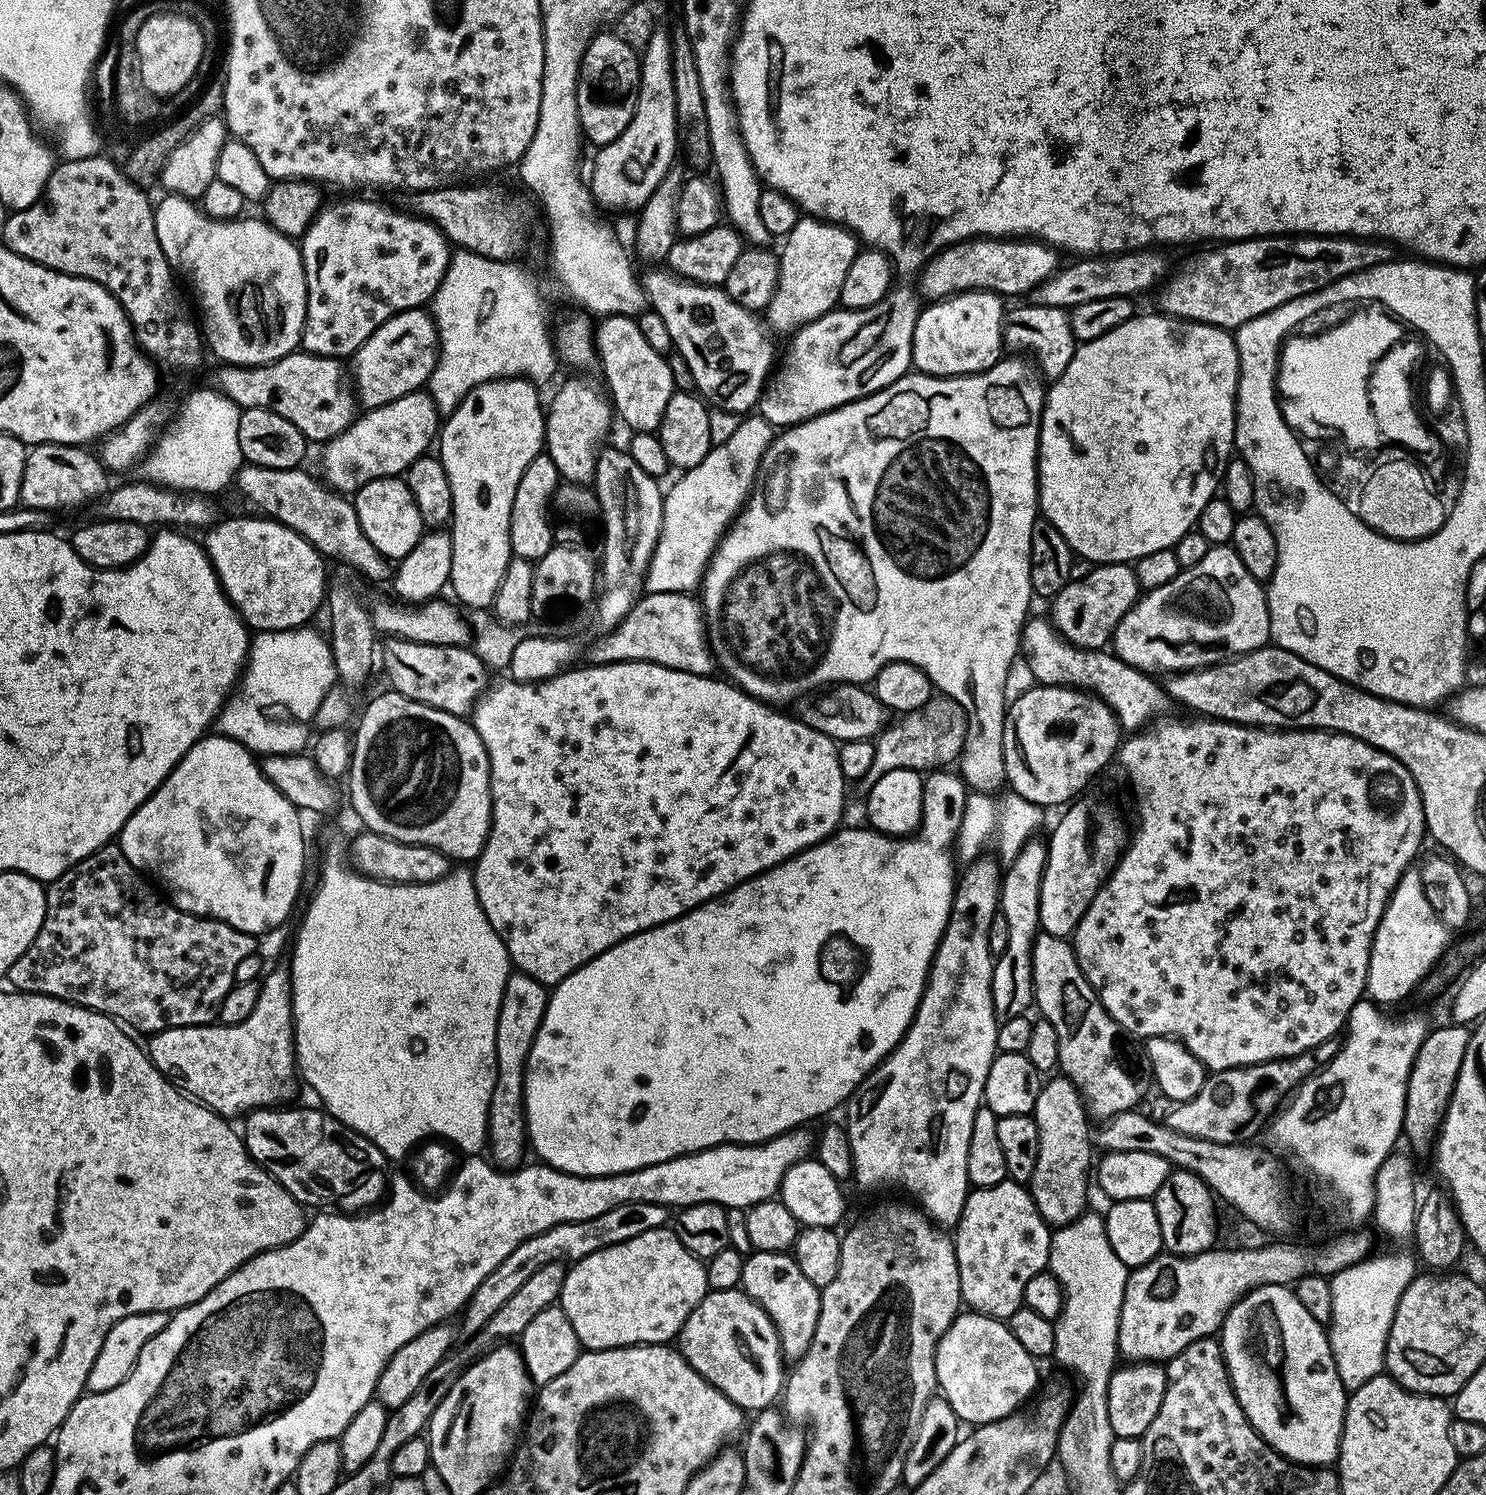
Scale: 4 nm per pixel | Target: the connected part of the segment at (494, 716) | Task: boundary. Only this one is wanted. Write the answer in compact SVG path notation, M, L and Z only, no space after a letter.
M627 660L621 664L592 664L587 666L588 668L580 667L573 666L558 673L557 676L552 676L548 680L540 680L536 684L527 684L511 678L504 678L501 684L493 683L485 691L484 695L476 701L476 706L470 713L470 723L482 738L484 749L488 755L490 778L492 779L492 825L488 831L484 849L480 851L479 856L474 861L478 902L486 914L486 918L490 918L490 926L494 926L494 930L498 930L498 938L502 938L502 942L508 951L508 959L514 965L515 971L524 972L530 978L534 978L546 986L555 986L562 983L566 977L574 974L574 970L578 970L598 954L610 950L610 946L614 946L634 934L645 932L647 928L653 928L683 916L685 912L696 908L700 904L705 904L707 900L712 900L714 897L728 892L734 886L738 886L774 866L785 864L792 856L804 852L807 848L813 848L816 844L821 844L841 827L842 821L840 819L844 816L844 787L846 787L846 781L842 774L842 766L838 764L840 749L837 741L831 740L830 737L818 730L814 730L795 715L792 715L793 717L783 716L780 713L783 711L765 704L763 700L754 699L749 692L742 691L741 688L737 688L735 684L727 679L719 678L720 680L715 680L715 675L712 674L699 676L693 672L674 670L661 664L647 664L645 660Z

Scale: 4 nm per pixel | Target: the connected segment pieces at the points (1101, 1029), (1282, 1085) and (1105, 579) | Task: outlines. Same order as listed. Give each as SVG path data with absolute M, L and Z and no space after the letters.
M1042 930L1037 932L1036 940L1032 943L1032 976L1035 1007L1040 1007L1039 1015L1048 1020L1058 1033L1059 1071L1080 1092L1084 1107L1095 1119L1097 1116L1097 1121L1100 1122L1123 1112L1139 1109L1148 1087L1153 1087L1152 1070L1144 1059L1141 1045L1122 1026L1118 1026L1114 1018L1110 1018L1110 1014L1096 997L1096 992L1078 966L1076 949L1065 937L1046 934Z
M1333 1038L1320 1044L1314 1054L1304 1053L1294 1059L1271 1060L1211 1073L1202 1090L1186 1103L1175 1105L1172 1112L1164 1117L1164 1123L1179 1133L1219 1144L1245 1143L1269 1123L1296 1089L1315 1072L1318 1063L1325 1064L1336 1056L1339 1045L1339 1041Z
M1131 563L1101 564L1093 567L1086 578L1069 580L1059 594L1051 597L1050 619L1060 635L1065 636L1076 648L1103 649L1111 641L1112 632L1126 610L1130 610L1141 595L1140 578Z

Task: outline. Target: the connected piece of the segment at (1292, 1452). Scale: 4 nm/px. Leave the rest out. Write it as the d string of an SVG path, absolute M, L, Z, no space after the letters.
M1267 1284L1246 1293L1228 1311L1218 1333L1234 1394L1259 1436L1279 1456L1310 1468L1327 1468L1340 1459L1340 1439L1349 1393L1338 1378L1325 1325L1306 1311L1291 1287Z

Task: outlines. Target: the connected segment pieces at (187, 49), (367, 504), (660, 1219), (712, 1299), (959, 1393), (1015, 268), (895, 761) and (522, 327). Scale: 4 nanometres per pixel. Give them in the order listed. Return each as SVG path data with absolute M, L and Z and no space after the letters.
M157 11L155 16L142 22L142 30L138 30L136 35L143 91L161 98L182 91L195 78L196 71L204 60L205 29L195 24L188 16L176 12Z
M383 476L366 482L366 486L362 486L354 494L354 503L358 522L362 522L366 538L370 538L370 542L374 542L376 549L389 561L399 562L406 554L410 554L410 550L414 550L414 546L426 531L424 519L418 514L418 506L414 502L414 494L410 494L407 483L400 476Z
M622 1202L622 1206L614 1206L614 1210L606 1210L606 1214L598 1214L598 1218L550 1226L550 1230L542 1230L542 1234L526 1238L522 1246L514 1246L514 1250L510 1250L510 1254L506 1254L506 1258L502 1258L502 1262L498 1262L498 1266L494 1266L494 1270L490 1270L490 1274L486 1274L486 1278L478 1282L478 1290L474 1290L459 1317L463 1335L477 1336L483 1332L490 1318L494 1318L494 1314L502 1310L502 1305L534 1275L534 1270L542 1270L542 1266L547 1264L575 1262L598 1250L606 1250L606 1246L630 1242L630 1238L638 1238L638 1234L646 1234L646 1230L665 1227L669 1220L670 1212L665 1205L654 1202Z
M740 1288L709 1291L702 1302L698 1302L698 1306L682 1326L678 1337L678 1351L686 1358L686 1362L690 1362L690 1366L694 1366L698 1374L702 1374L702 1378L706 1378L706 1382L722 1390L722 1394L726 1394L726 1398L744 1409L745 1413L760 1413L764 1408L773 1407L781 1399L786 1379L786 1361L780 1351L778 1330L766 1310L762 1310L762 1306L758 1306L758 1302L751 1300Z
M971 1310L961 1311L936 1344L939 1395L953 1407L958 1420L968 1426L998 1422L1021 1411L1023 1404L1020 1403L1032 1391L1035 1393L1041 1383L1036 1364L1034 1357L1018 1343L1018 1338L1010 1334L1005 1321Z
M973 238L940 249L929 258L919 273L918 292L925 301L945 300L960 292L983 290L998 292L1001 297L1027 297L1032 289L1050 278L1058 267L1057 249L1035 238Z
M943 694L933 695L924 708L905 712L900 720L889 723L884 731L874 740L874 758L870 770L866 770L863 783L871 786L889 770L914 770L921 774L943 769L951 762L959 761L968 737L970 717L963 706Z
M463 250L451 253L446 274L430 301L430 315L440 339L440 357L436 359L426 391L435 402L437 412L452 412L462 398L470 394L470 390L491 380L523 378L541 382L555 374L558 359L550 326L548 330L548 324L544 321L544 300L540 297L540 288L535 278L518 265L516 262L486 258L482 254Z

